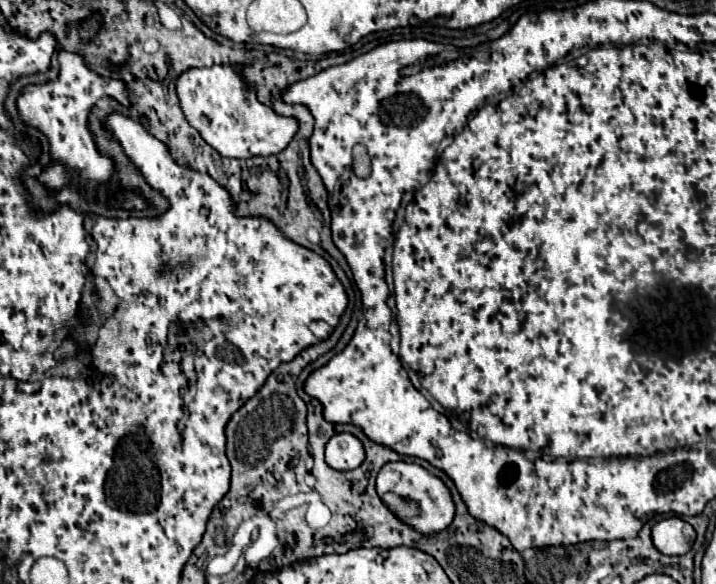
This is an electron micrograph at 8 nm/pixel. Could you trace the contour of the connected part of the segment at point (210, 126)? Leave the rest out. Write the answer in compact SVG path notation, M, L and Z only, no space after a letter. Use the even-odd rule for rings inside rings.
M211 65L205 69L189 69L177 79L177 95L181 101L183 115L187 121L201 133L201 137L217 149L223 157L237 157L237 159L249 159L255 155L273 155L281 153L293 135L297 133L297 119L293 117L281 117L271 107L263 105L257 99L257 91L253 85L249 85L241 73L241 65Z

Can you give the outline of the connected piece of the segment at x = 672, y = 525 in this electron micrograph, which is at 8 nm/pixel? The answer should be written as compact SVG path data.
M663 519L653 527L653 543L663 555L683 555L695 541L695 529L679 519Z

